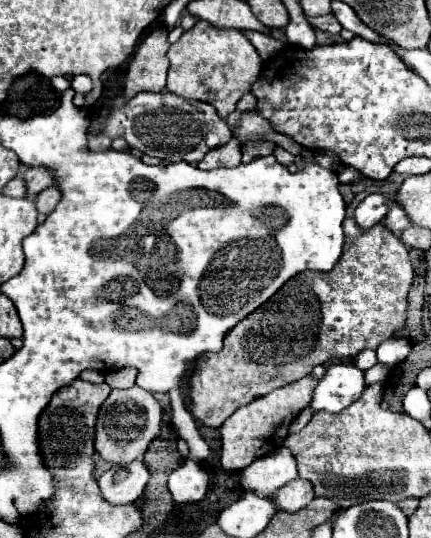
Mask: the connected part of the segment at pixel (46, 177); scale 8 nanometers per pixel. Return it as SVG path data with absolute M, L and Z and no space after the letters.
M28 168L24 174L26 182L26 196L36 196L44 188L52 186L52 174L46 168Z

